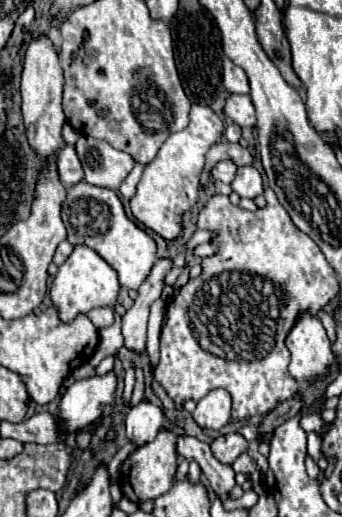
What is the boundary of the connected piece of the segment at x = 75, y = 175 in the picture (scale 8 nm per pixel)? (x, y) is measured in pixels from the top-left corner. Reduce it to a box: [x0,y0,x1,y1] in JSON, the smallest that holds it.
[58,146,84,186]

